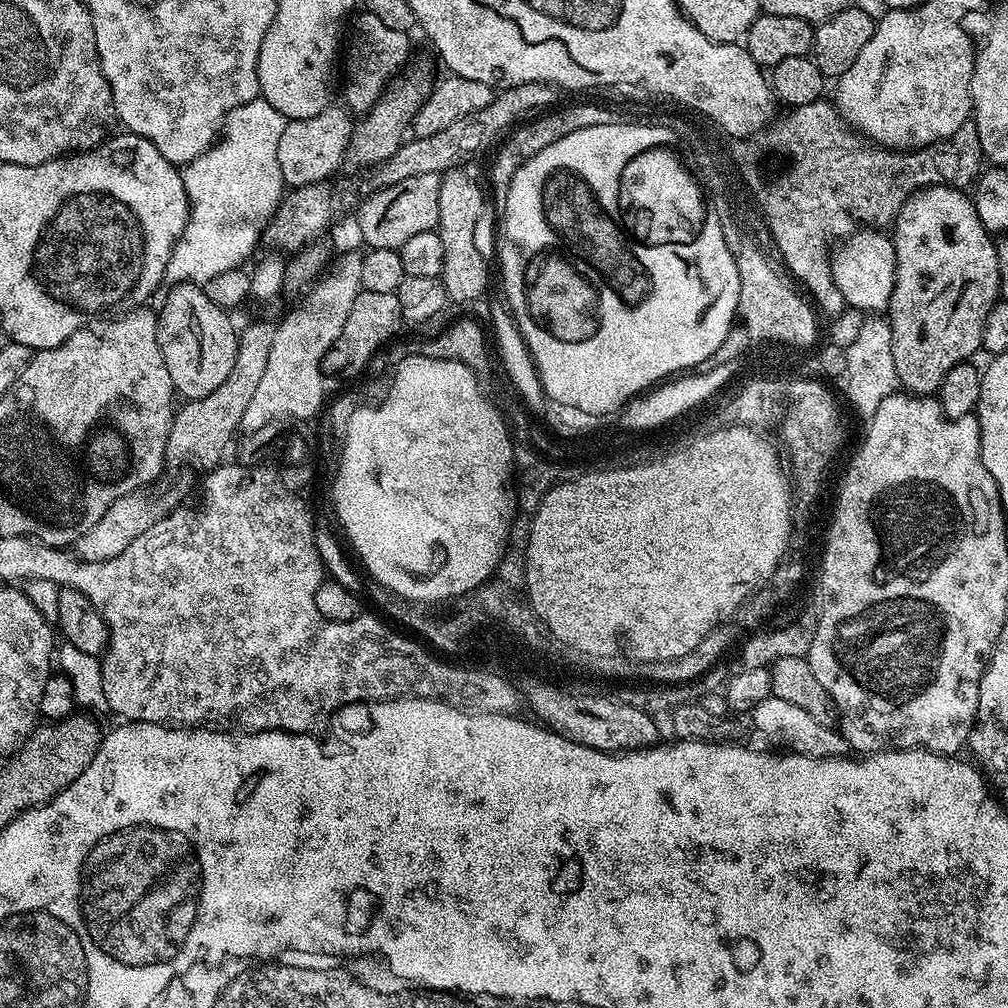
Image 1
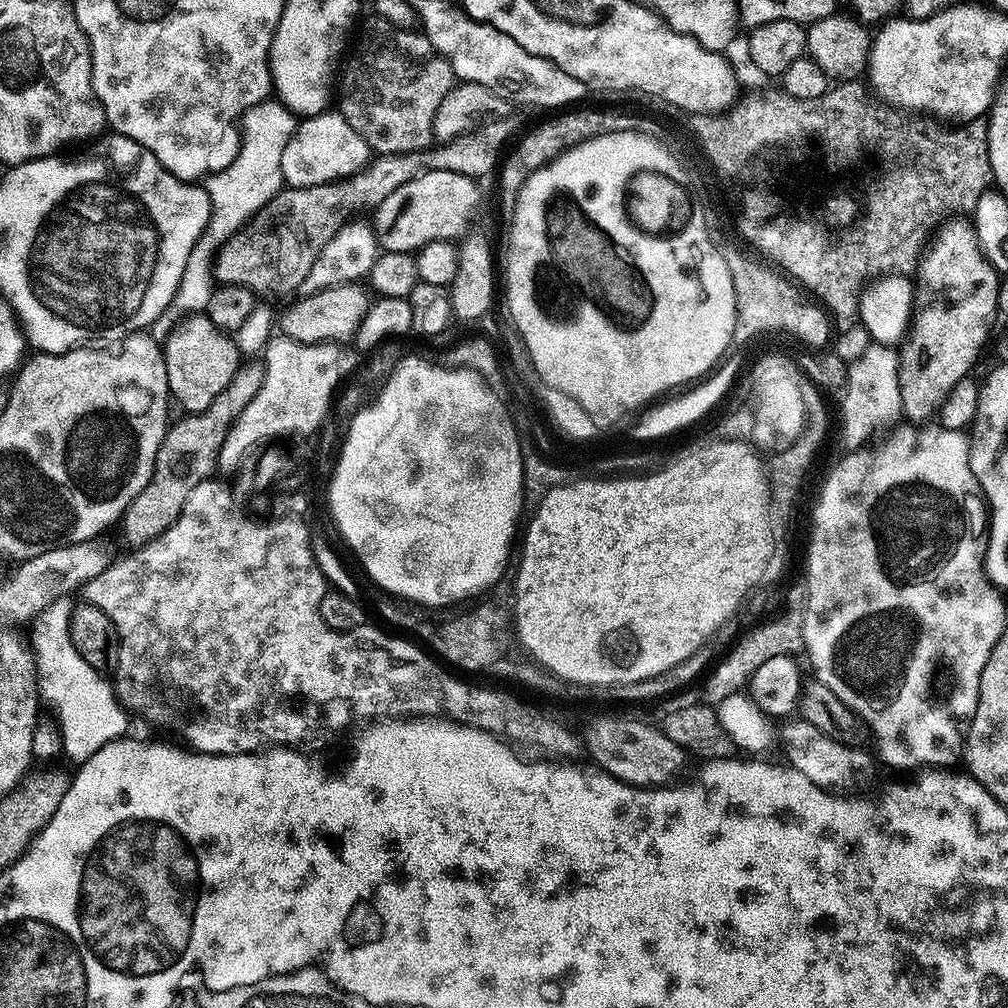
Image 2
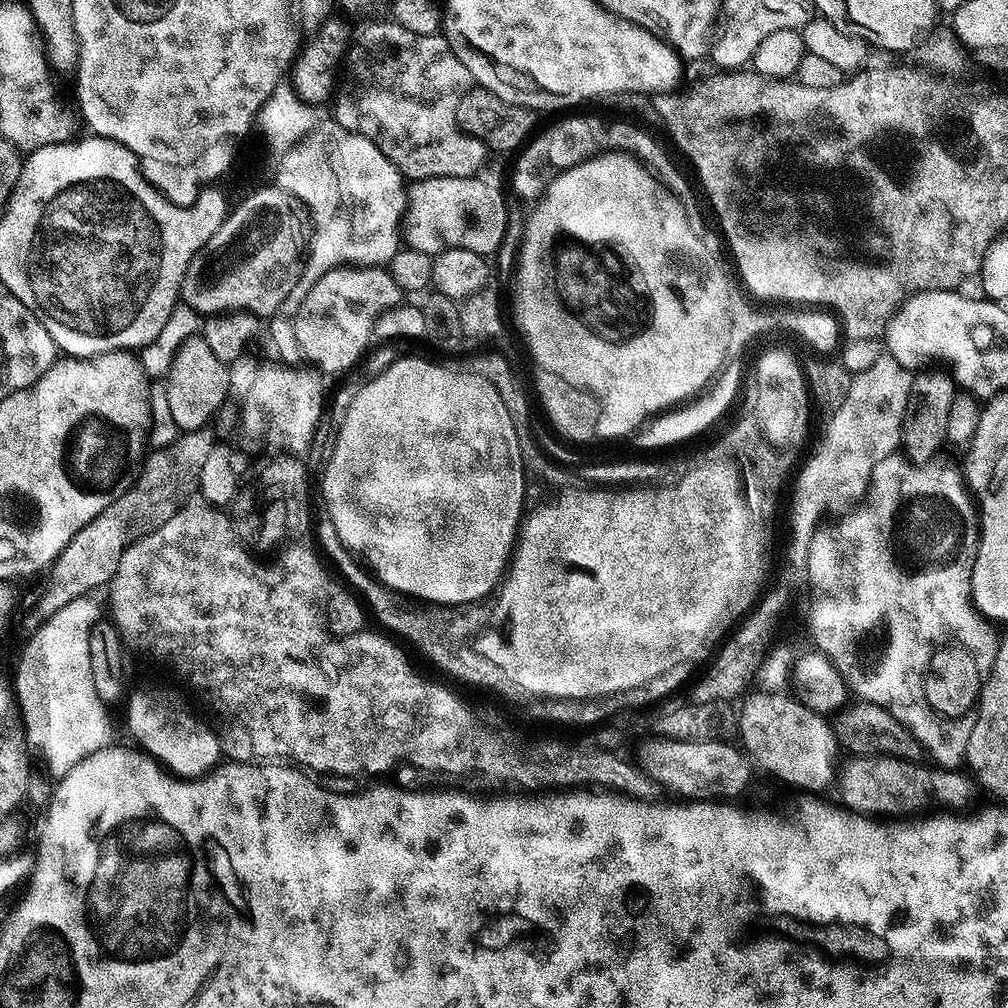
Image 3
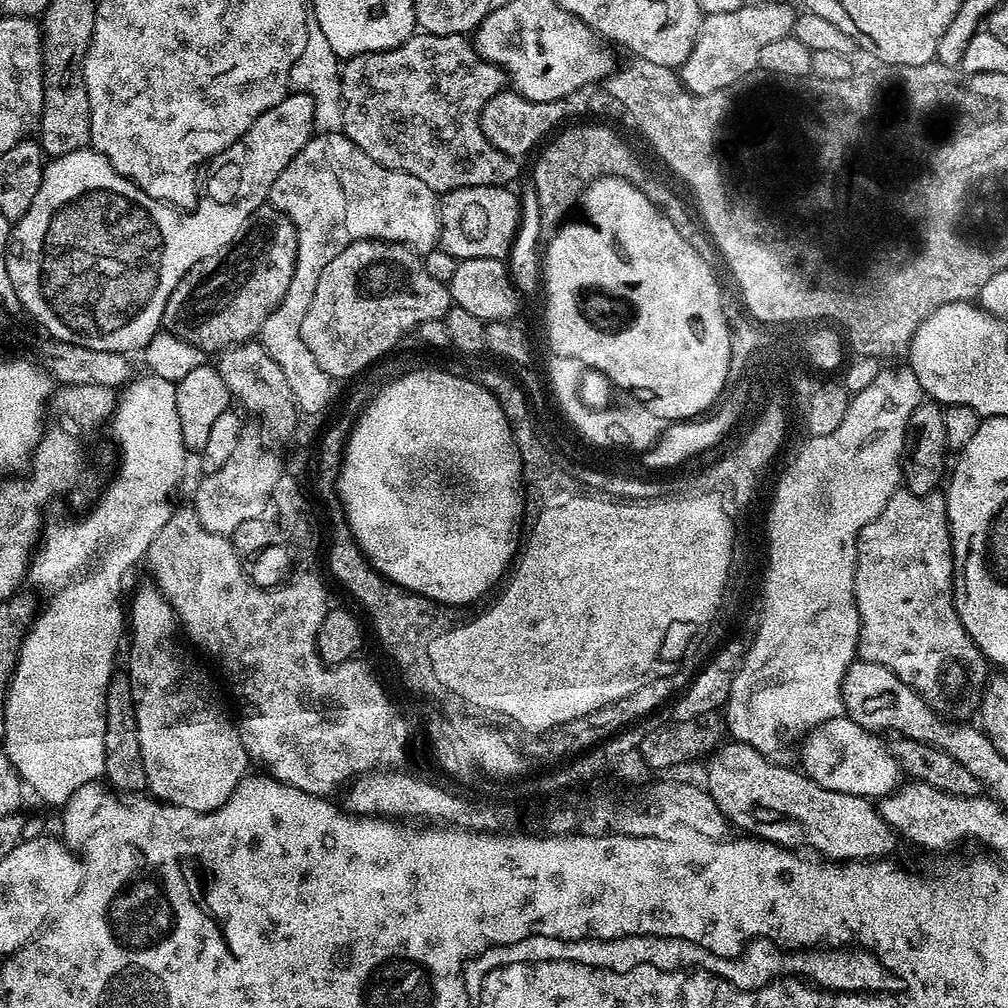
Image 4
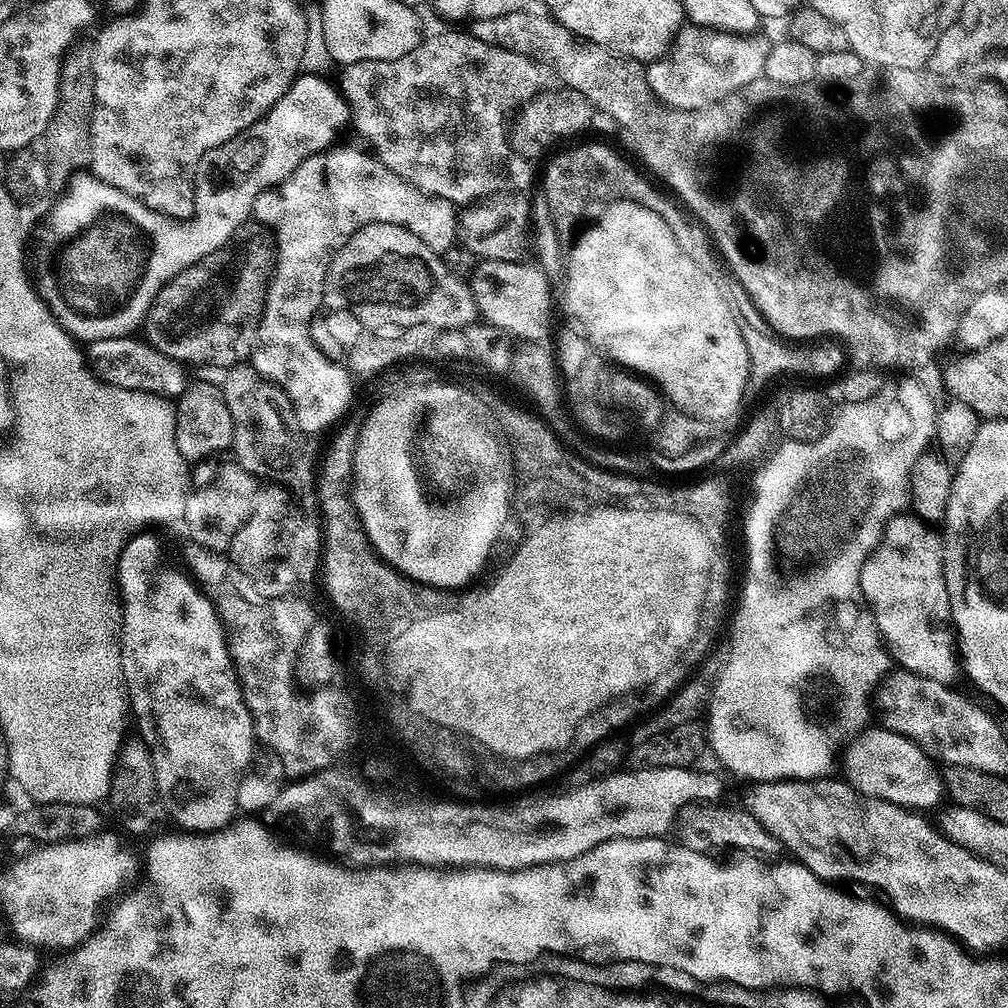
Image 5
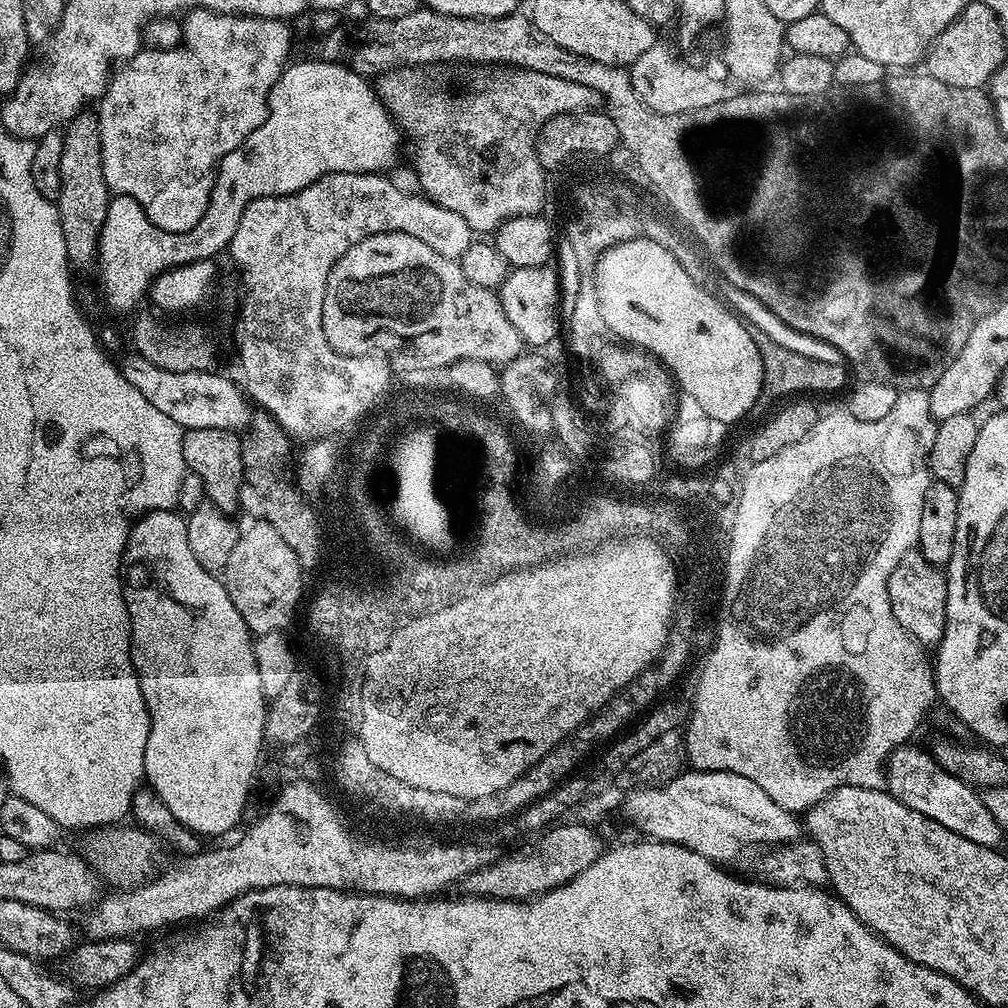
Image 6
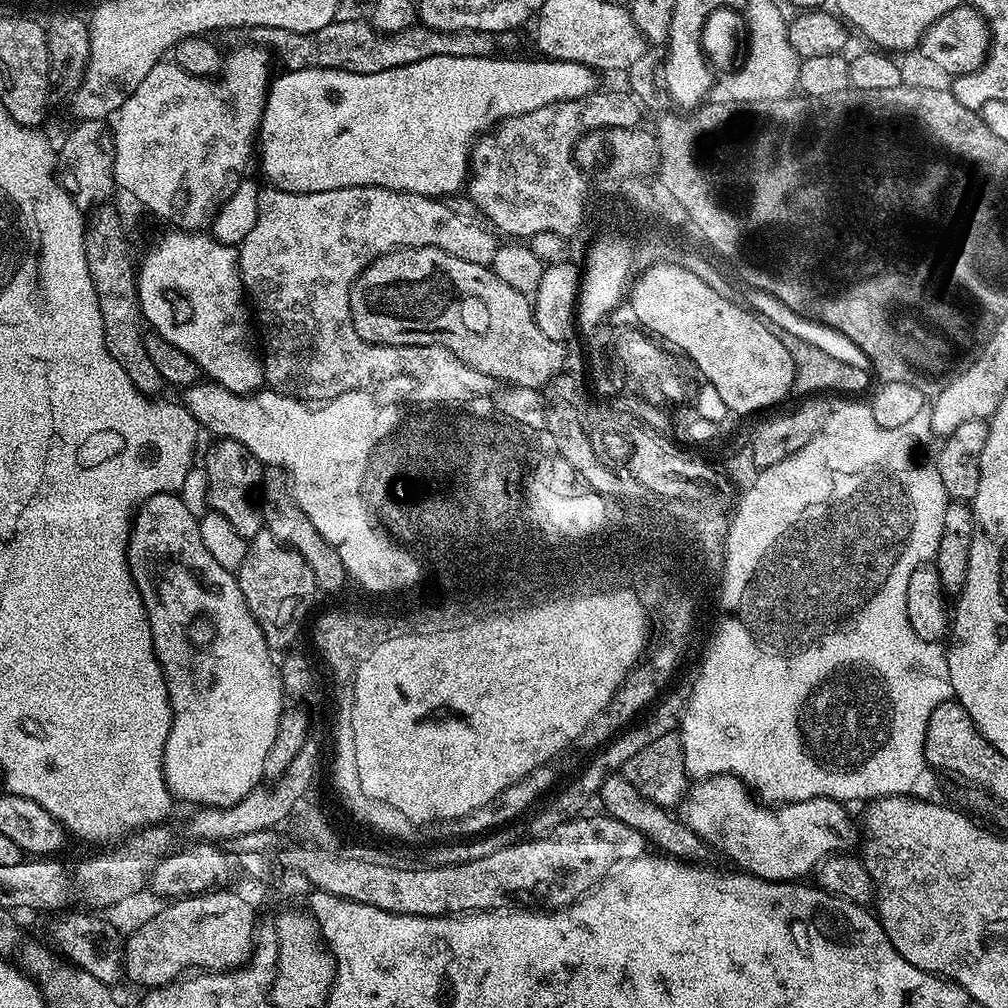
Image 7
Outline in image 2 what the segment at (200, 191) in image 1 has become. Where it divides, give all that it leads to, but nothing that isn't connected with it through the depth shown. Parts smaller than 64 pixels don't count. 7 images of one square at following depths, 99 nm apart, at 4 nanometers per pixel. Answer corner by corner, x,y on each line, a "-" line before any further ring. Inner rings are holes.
269,98
261,102
258,106
246,110
242,121
240,149
234,158
234,162
230,162
230,166
226,166
226,170
213,172
211,176
207,177
206,187
210,194
210,202
212,203
212,217
206,226
206,230
198,238
194,250
190,250
190,258
186,262
186,270
182,274
182,282
178,286
178,290
174,294
170,306
165,310
164,315
156,319
155,324
153,324
150,329
153,337
167,337
170,330
176,328
185,317
203,313
205,309
207,309
214,291
212,265
214,263
216,249
219,248
224,241
229,240
259,208
266,206
266,202
270,202
270,198
277,196
280,189
285,187
284,175
282,174
282,150
286,150
286,142
290,142
297,123
297,117
293,112
291,112
285,104
281,104
279,99
276,98

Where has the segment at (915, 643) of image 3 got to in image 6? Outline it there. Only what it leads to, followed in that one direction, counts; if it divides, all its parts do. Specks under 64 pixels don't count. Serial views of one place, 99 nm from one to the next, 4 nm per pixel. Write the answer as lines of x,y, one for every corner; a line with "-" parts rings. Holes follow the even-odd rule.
906,558
894,570
888,583
888,601
894,618
908,631
909,636
921,646
939,645
946,622
946,598
948,581
937,565
928,564
922,558

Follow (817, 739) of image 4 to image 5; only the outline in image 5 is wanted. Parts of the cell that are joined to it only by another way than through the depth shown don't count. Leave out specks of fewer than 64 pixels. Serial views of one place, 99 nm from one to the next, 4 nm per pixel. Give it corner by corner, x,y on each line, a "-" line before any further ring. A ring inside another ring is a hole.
883,726
877,728
861,731
847,745
845,754
844,751
842,754
843,779
862,795
876,796
900,808
924,810
920,808
937,807
936,809
939,809
940,799
945,799
946,789
941,769
935,768
937,765
933,757
919,748
910,738
891,732
889,728

